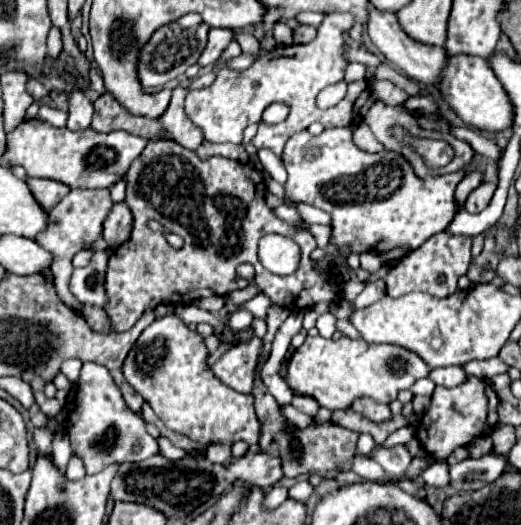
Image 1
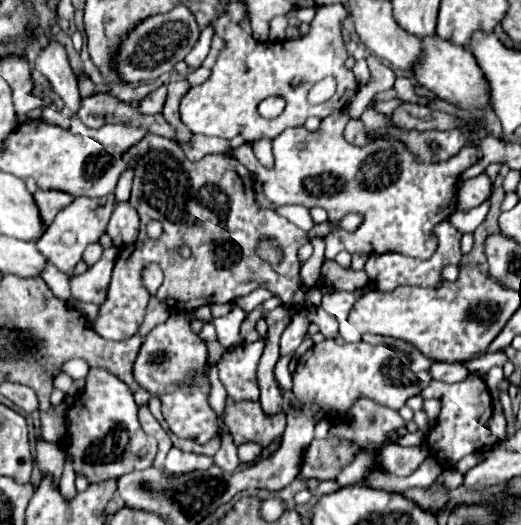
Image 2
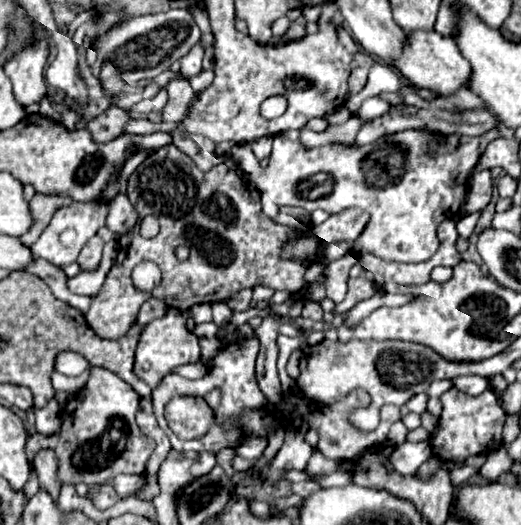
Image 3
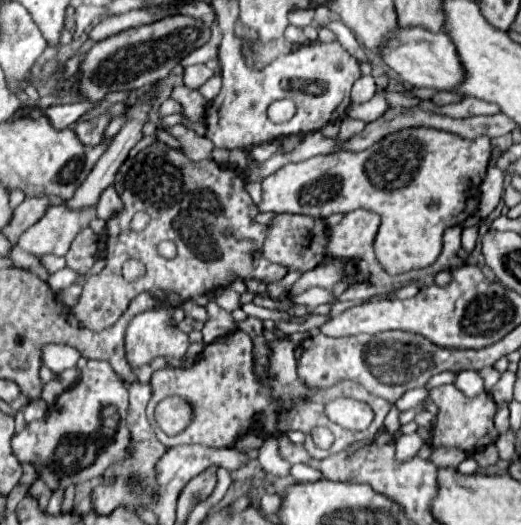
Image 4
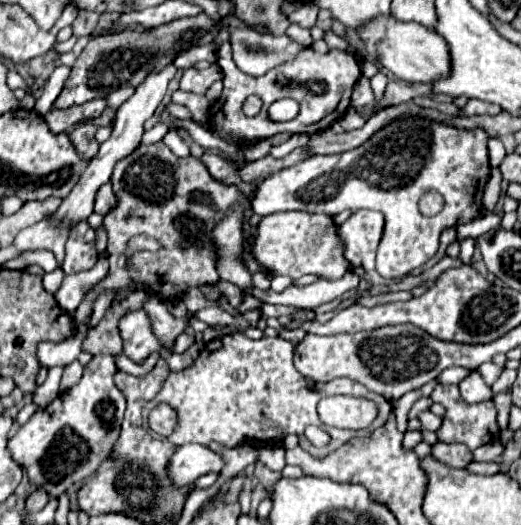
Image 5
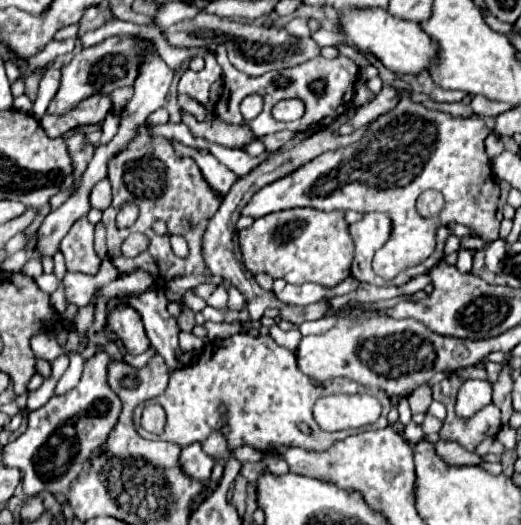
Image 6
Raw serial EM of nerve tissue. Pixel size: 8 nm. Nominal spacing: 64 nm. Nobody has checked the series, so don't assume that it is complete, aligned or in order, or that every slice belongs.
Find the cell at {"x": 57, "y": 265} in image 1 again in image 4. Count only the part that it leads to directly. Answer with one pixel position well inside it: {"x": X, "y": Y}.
{"x": 52, "y": 235}

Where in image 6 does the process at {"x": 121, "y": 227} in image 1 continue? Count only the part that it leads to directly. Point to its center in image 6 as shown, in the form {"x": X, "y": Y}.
{"x": 101, "y": 199}

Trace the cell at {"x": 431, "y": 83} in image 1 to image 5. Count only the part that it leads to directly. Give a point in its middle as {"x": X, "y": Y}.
{"x": 354, "y": 0}

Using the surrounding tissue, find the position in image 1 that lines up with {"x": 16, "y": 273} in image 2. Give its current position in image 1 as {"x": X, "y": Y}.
{"x": 9, "y": 268}

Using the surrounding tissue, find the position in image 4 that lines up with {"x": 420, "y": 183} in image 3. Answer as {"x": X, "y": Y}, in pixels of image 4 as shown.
{"x": 427, "y": 188}

